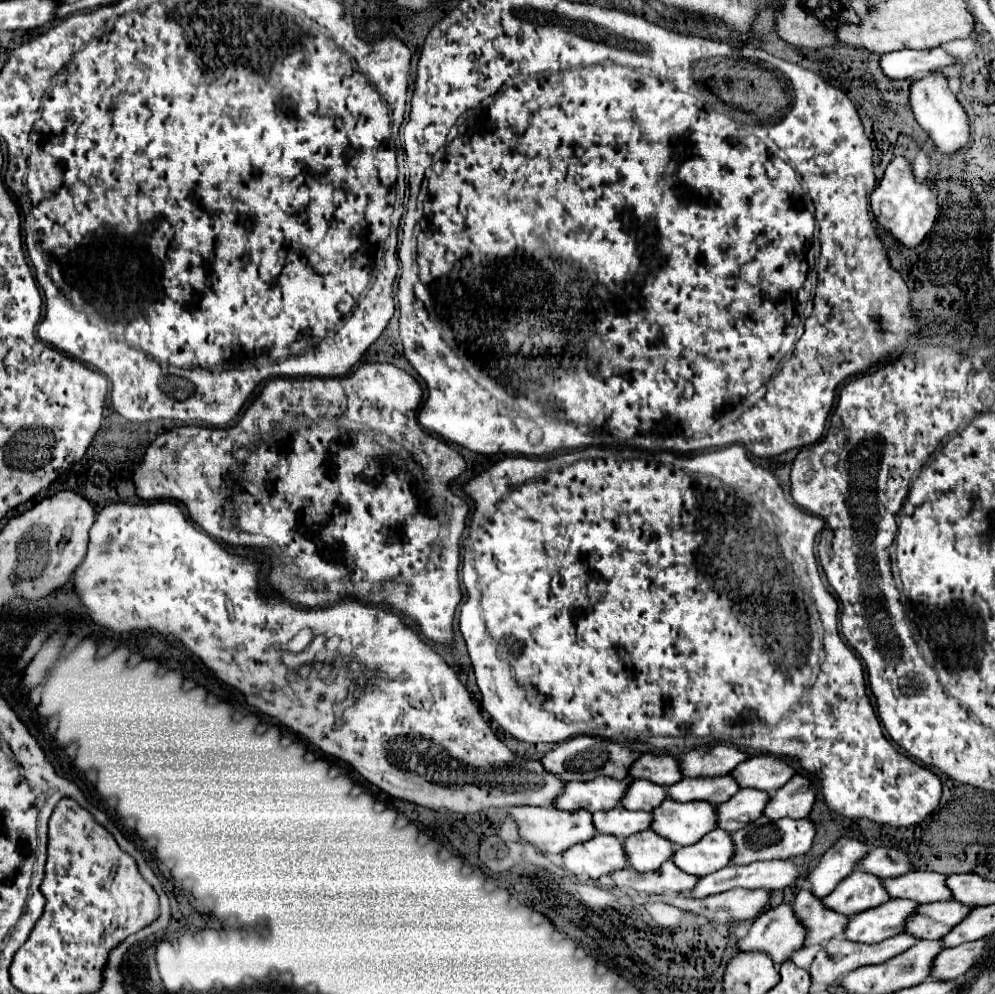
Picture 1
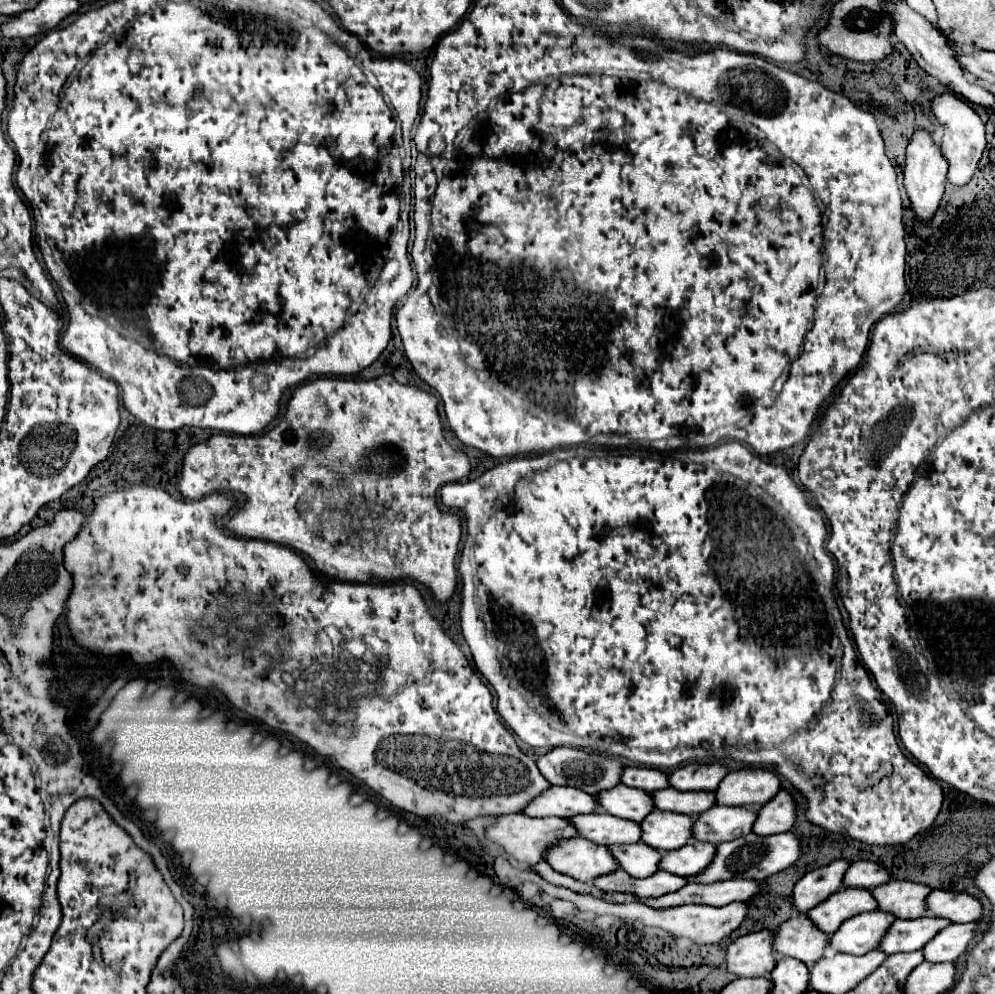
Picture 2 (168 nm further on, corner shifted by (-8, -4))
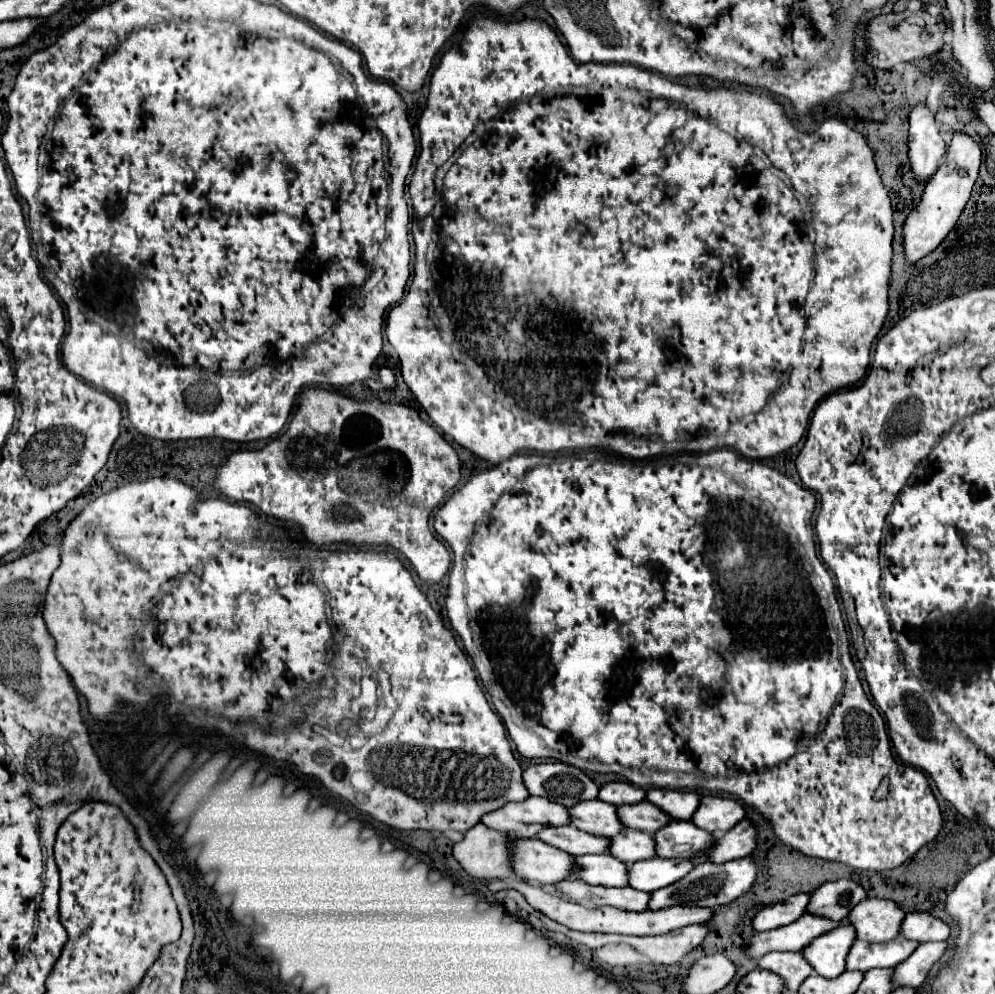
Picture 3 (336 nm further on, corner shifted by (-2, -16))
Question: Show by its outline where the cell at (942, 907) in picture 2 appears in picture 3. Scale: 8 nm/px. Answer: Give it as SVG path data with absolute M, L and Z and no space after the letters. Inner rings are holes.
M910 912L902 922L902 936L916 942L948 940L950 926L928 912Z

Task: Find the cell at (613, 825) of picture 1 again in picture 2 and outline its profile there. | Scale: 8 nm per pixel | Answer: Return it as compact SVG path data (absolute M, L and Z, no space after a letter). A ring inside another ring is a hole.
M590 812L582 816L572 816L570 824L576 828L578 836L602 846L632 844L640 840L640 826L636 822L620 820L620 818L608 816L606 812ZM616 838L624 838L624 840L620 842Z

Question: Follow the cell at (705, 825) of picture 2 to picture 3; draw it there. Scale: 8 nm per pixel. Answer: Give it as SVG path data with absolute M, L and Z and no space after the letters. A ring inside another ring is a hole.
M670 822L654 834L656 854L660 858L688 858L692 860L698 852L706 852L716 844L716 836L694 828L694 822Z

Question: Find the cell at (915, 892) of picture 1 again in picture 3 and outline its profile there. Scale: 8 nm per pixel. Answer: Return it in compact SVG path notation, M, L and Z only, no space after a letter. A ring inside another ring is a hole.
M866 898L850 912L850 922L858 938L868 942L888 942L896 938L902 920L904 910L892 900L880 898Z

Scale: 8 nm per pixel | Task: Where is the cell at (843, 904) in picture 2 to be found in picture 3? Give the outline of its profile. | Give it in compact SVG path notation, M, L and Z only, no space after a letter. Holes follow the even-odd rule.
M802 916L788 926L780 926L768 932L754 934L748 940L748 954L758 960L760 956L772 950L800 952L802 948L806 948L806 944L810 944L810 940L816 940L818 936L838 926L840 924L834 924L834 920L822 920L822 916Z

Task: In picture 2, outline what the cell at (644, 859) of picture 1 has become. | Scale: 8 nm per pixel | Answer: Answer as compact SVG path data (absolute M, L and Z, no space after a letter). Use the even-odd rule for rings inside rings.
M612 844L610 854L616 858L618 866L626 870L634 878L646 878L656 872L656 864L660 862L660 852L648 848L646 844Z

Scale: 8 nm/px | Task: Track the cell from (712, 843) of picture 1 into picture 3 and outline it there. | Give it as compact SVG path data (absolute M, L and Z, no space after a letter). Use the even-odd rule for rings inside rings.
M650 858L650 860L634 862L628 868L630 870L630 882L628 884L636 890L654 892L658 888L674 884L676 880L686 876L686 872L690 872L690 868L694 868L694 864L690 860Z

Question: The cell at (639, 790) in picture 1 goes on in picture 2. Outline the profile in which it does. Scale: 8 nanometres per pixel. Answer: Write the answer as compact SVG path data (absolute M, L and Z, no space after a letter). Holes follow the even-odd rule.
M616 784L610 790L598 792L596 802L608 814L632 822L644 820L644 816L648 816L652 810L652 804L648 804L648 792L640 792L638 788L628 788L624 784Z

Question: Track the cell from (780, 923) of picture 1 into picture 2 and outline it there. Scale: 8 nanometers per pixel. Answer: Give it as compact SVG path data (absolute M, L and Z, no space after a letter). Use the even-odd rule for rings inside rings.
M768 930L736 938L726 950L726 962L722 968L734 976L768 978L772 968L776 966L772 940L774 934Z

